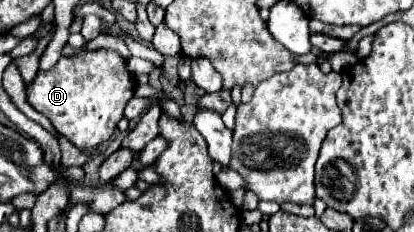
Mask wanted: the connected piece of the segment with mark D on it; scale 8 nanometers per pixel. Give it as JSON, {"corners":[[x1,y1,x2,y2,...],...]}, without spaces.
{"corners":[[105,48,83,50,73,56,61,56,51,70,39,70,35,80,27,86,27,100,79,150,91,150,111,138,123,118,123,110,131,100,135,86,135,76,127,72,125,58,117,52]]}

